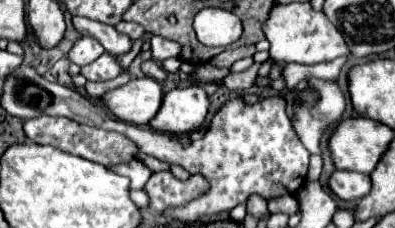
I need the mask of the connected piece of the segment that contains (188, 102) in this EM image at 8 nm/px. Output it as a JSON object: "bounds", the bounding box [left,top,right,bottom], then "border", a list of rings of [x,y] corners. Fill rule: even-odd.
{"bounds":[149,86,209,136],"border":[[[201,86],[175,88],[163,96],[163,104],[149,126],[163,134],[181,136],[193,132],[203,126],[207,116],[209,100]],[[171,130],[187,130],[187,132],[171,132]]]}

